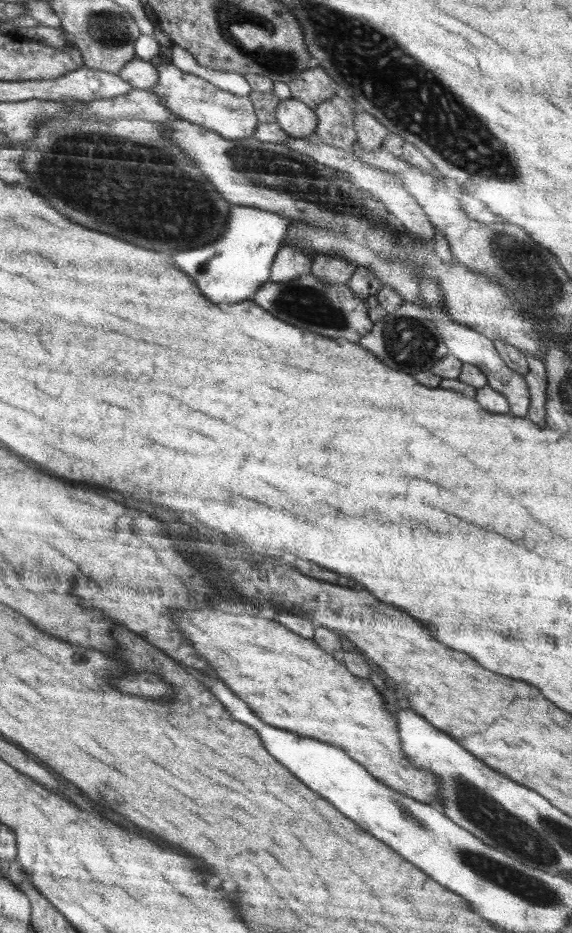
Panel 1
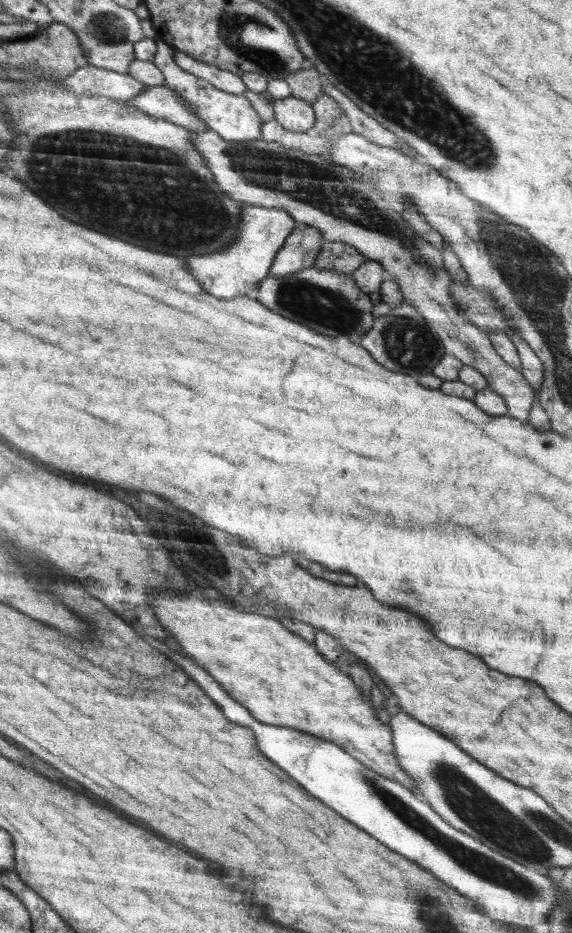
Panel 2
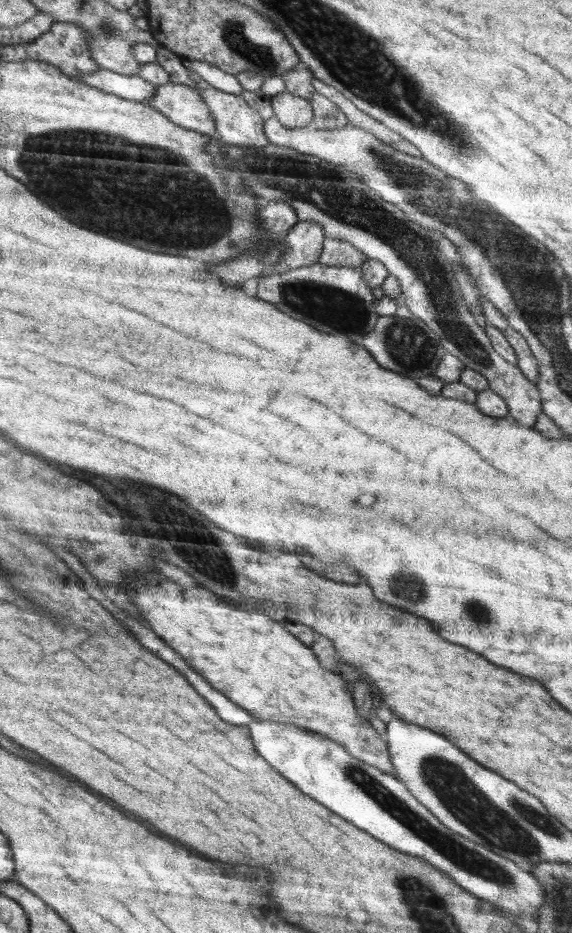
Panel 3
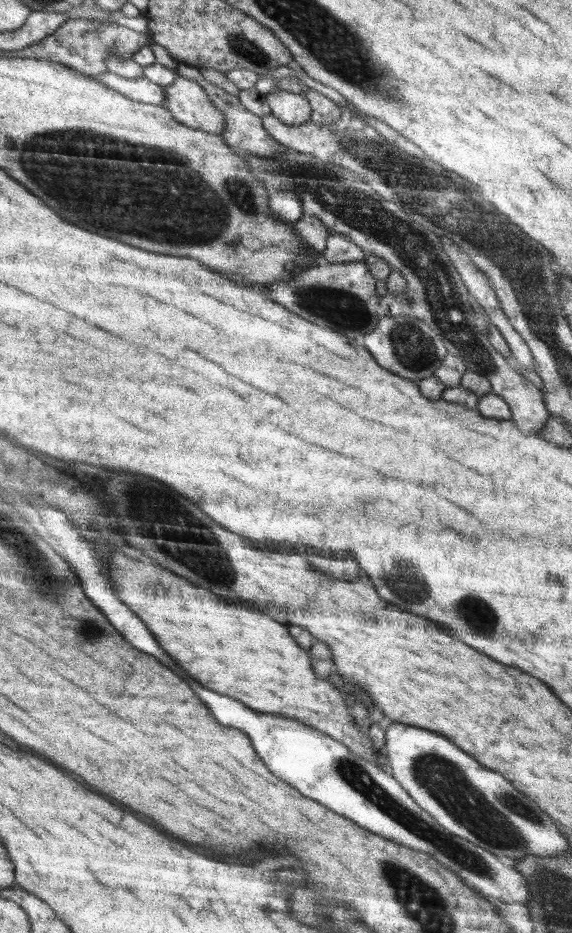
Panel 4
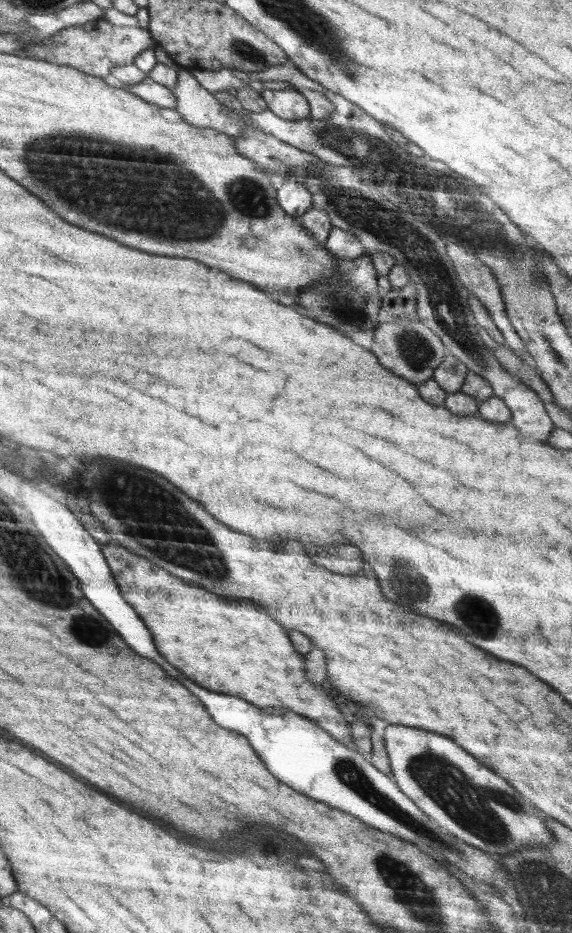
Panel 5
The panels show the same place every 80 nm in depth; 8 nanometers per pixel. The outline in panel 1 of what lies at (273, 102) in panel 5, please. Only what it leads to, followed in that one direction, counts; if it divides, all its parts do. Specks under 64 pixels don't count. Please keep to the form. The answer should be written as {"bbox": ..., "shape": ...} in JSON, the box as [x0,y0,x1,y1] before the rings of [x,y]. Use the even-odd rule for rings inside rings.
{"bbox":[275,98,317,139],"shape":[[[295,98],[281,100],[275,112],[277,123],[293,138],[302,139],[317,127],[317,116],[313,108]]]}

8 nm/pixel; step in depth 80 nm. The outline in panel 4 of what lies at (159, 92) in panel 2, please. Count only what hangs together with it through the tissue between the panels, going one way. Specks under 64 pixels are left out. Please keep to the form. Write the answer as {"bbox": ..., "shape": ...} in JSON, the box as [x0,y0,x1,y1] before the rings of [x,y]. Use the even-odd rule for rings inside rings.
{"bbox":[161,76,225,135],"shape":[[[178,76],[172,84],[164,87],[164,92],[166,98],[161,106],[169,110],[178,122],[221,135],[225,129],[224,115],[213,105],[204,87]]]}

